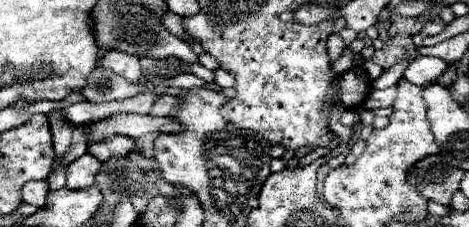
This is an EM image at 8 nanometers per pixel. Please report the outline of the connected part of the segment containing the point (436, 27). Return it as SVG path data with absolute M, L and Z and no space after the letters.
M435 19L435 21L431 21L429 27L423 27L423 31L421 31L419 35L413 37L413 39L415 39L415 45L421 45L421 39L423 39L425 35L437 35L437 33L441 33L445 27L447 27L447 23L445 23L443 19Z

